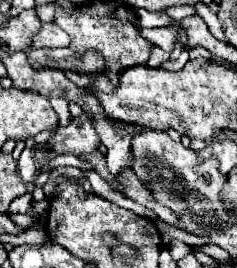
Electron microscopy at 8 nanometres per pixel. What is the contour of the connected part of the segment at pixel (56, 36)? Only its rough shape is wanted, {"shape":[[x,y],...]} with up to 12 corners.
{"shape":[[43,23],[33,47],[67,47],[69,37],[59,25]]}

